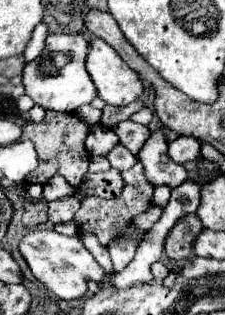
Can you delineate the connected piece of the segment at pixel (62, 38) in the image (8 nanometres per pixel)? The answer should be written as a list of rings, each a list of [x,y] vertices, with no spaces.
[[[54,33],[48,35],[46,47],[38,59],[24,67],[22,83],[26,87],[26,95],[30,95],[36,105],[42,109],[74,113],[76,107],[88,105],[96,97],[96,87],[86,71],[86,53],[88,41],[78,33]]]

